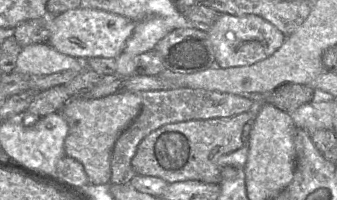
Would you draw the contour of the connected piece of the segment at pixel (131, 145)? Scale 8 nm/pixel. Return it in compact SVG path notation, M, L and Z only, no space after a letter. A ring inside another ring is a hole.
M173 88L167 90L141 91L142 109L138 117L121 133L111 155L110 184L128 184L136 175L132 159L140 142L152 131L163 125L190 120L232 117L255 107L253 100L242 95L209 91L204 89Z

